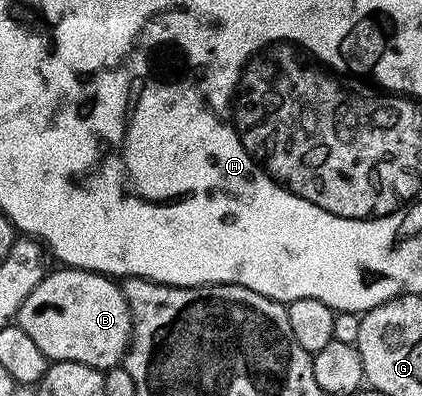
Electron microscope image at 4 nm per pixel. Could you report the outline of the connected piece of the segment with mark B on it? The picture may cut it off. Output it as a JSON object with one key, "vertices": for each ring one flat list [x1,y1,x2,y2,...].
{"vertices":[[55,268,52,272,44,273,41,284,37,284,37,288,33,288,33,292,29,292,29,296,25,296,25,304,21,304,17,325,20,326,31,339,33,344,37,344,37,348,41,348,41,352,45,352,45,356,51,362,76,362,77,364,89,364,93,368,101,371,112,370,114,366,120,365,126,359,128,349,131,345,131,313,129,312,129,304,123,295,122,285,118,281,112,280,106,274,94,274,92,270,76,270,74,268]]}

